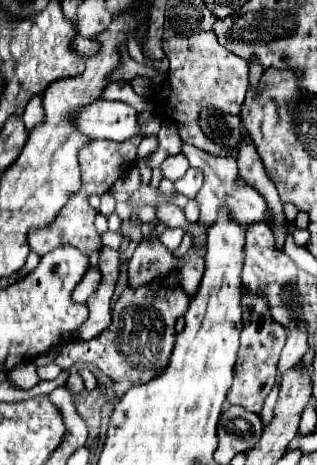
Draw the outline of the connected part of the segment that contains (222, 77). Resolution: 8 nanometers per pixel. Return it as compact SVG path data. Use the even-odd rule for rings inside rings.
M214 31L164 39L162 49L169 61L168 79L172 83L172 95L166 99L168 119L178 127L182 141L188 141L216 157L228 157L228 147L220 147L200 131L198 113L204 107L218 107L226 113L240 113L248 89L248 61L236 57L232 51L220 45Z

